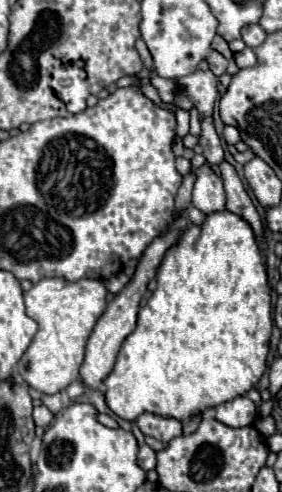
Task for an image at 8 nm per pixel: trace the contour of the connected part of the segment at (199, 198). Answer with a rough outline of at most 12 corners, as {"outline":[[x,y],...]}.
{"outline":[[196,170],[192,204],[204,214],[226,208],[222,180]]}

